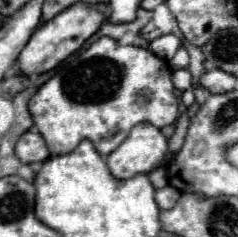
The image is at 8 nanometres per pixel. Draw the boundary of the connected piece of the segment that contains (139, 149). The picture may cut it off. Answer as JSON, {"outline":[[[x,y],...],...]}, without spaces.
{"outline":[[[138,124],[128,138],[106,158],[106,164],[116,180],[126,180],[136,174],[150,174],[166,164],[168,140],[152,124]]]}

